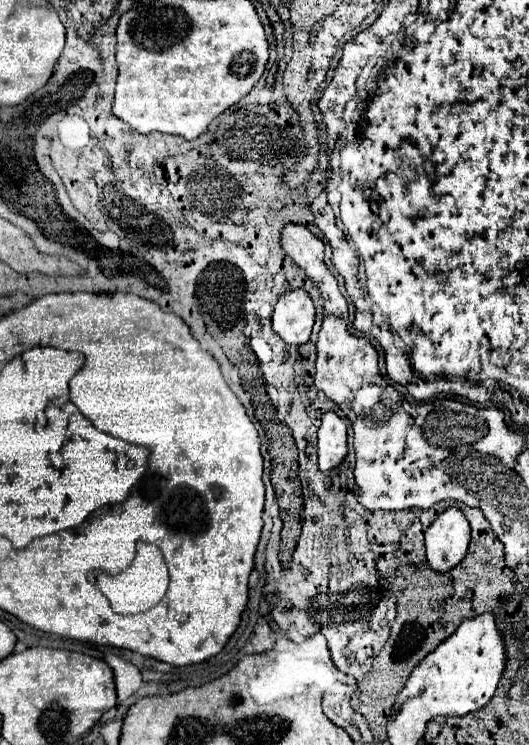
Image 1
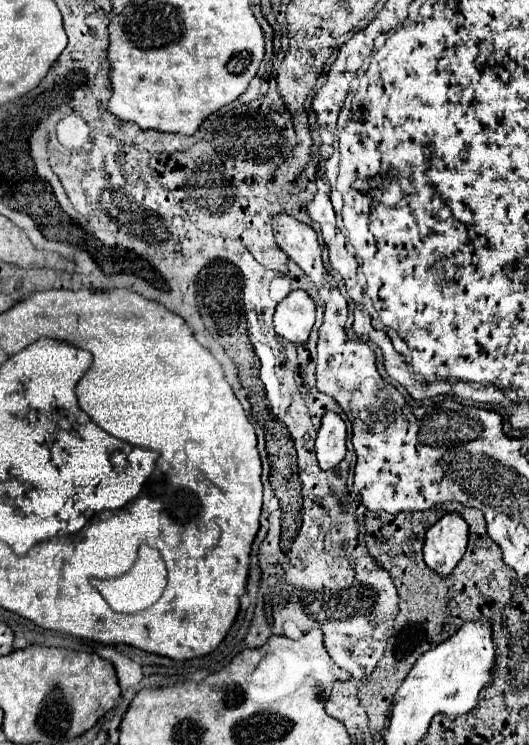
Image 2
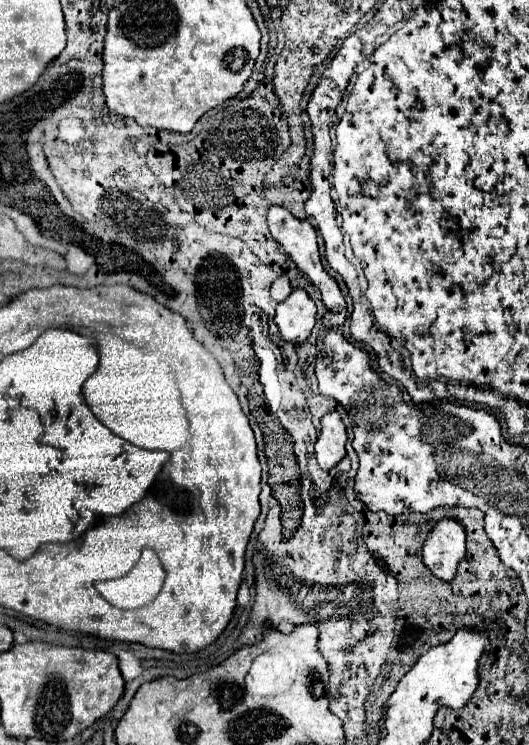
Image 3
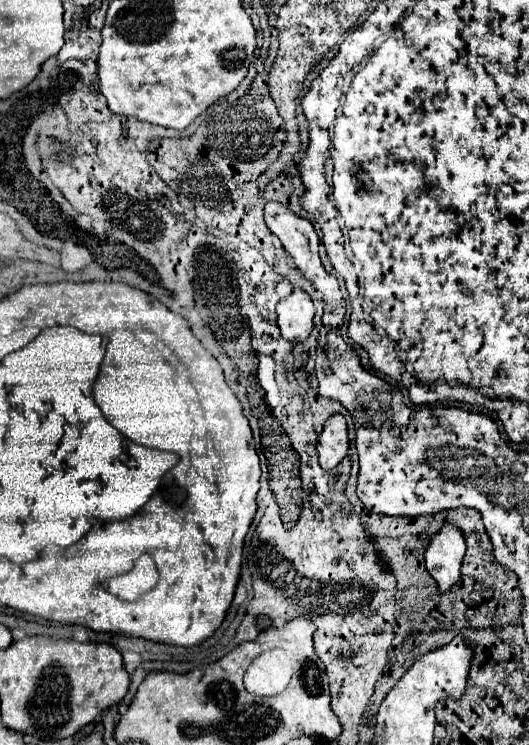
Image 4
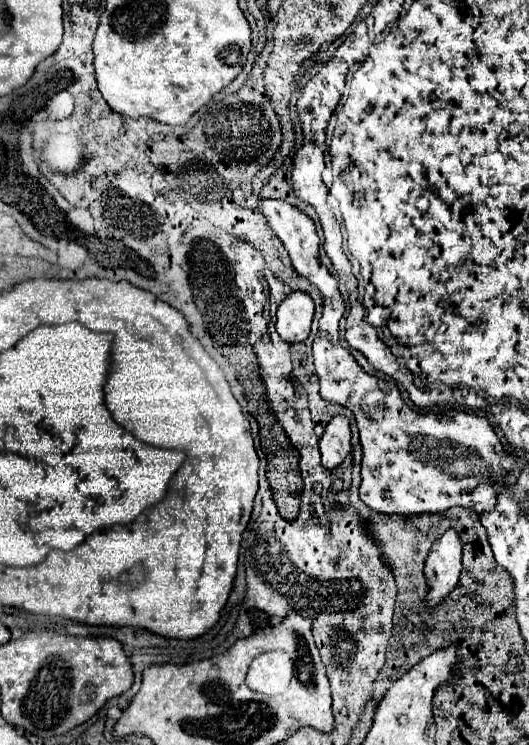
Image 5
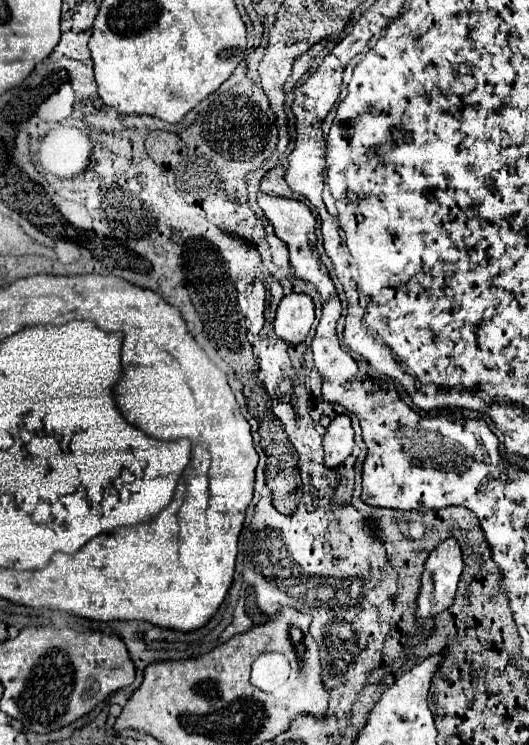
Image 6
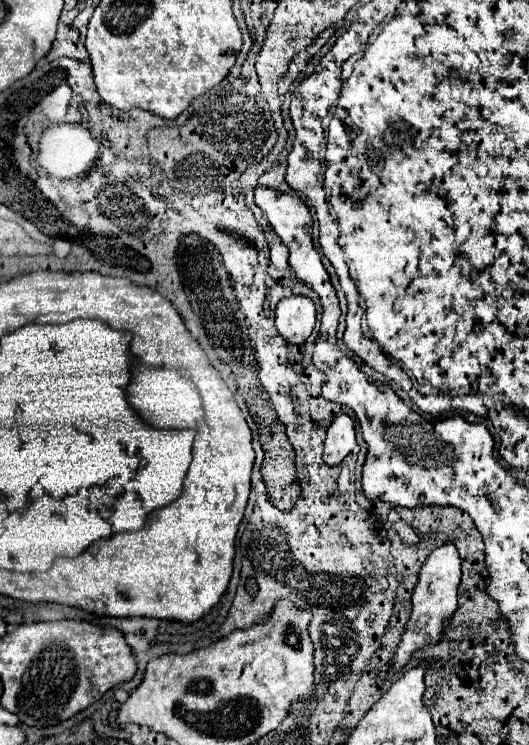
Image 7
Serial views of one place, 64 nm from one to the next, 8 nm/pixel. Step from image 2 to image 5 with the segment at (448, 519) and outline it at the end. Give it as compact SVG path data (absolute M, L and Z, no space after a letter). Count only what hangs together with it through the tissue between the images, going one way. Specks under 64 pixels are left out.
M448 530L438 542L434 542L424 566L424 576L428 582L426 602L430 606L442 604L446 596L456 588L460 570L462 542L454 530Z

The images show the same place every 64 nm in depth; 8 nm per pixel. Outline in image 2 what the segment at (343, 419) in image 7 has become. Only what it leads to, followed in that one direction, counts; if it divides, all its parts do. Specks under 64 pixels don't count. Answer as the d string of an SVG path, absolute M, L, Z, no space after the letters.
M326 412L316 438L316 456L322 470L334 468L346 456L346 424L336 412Z

